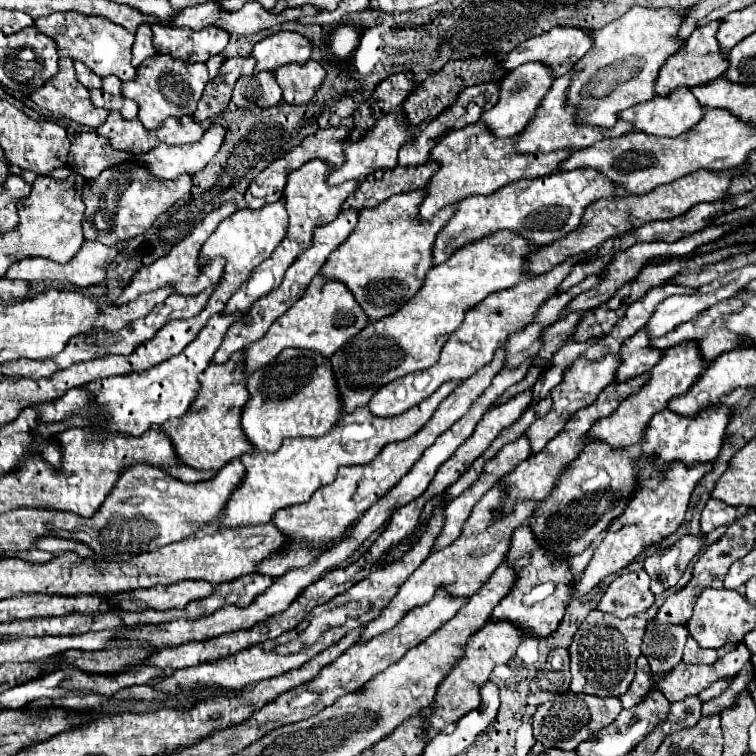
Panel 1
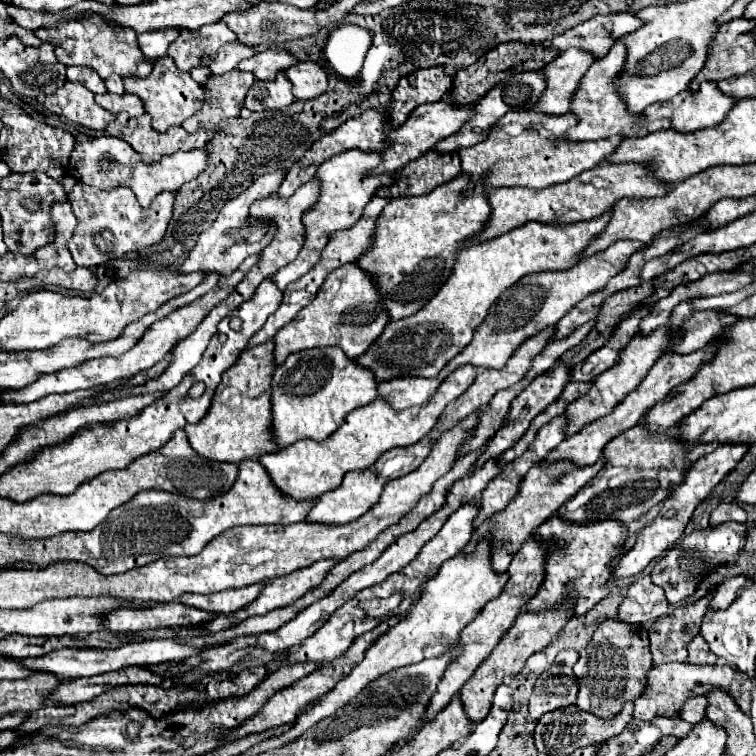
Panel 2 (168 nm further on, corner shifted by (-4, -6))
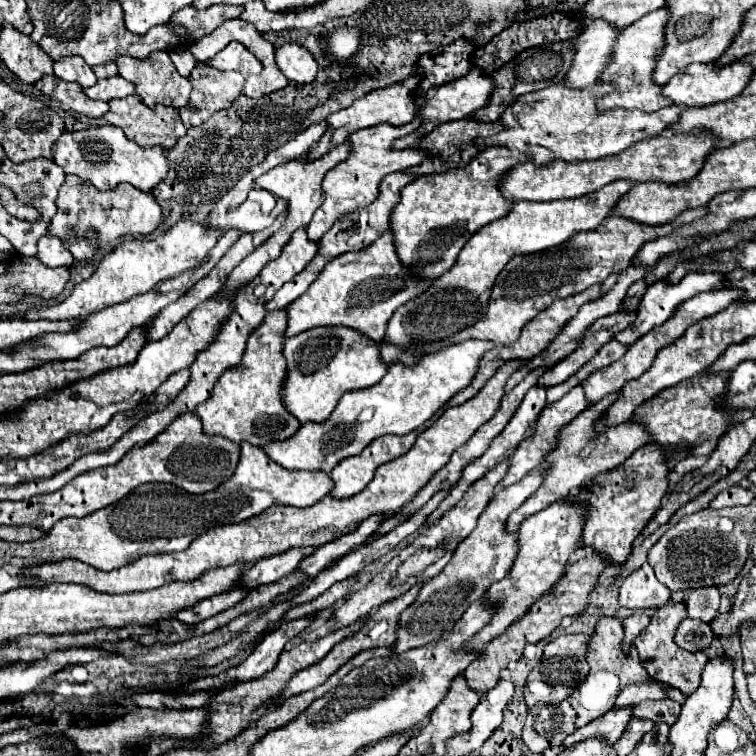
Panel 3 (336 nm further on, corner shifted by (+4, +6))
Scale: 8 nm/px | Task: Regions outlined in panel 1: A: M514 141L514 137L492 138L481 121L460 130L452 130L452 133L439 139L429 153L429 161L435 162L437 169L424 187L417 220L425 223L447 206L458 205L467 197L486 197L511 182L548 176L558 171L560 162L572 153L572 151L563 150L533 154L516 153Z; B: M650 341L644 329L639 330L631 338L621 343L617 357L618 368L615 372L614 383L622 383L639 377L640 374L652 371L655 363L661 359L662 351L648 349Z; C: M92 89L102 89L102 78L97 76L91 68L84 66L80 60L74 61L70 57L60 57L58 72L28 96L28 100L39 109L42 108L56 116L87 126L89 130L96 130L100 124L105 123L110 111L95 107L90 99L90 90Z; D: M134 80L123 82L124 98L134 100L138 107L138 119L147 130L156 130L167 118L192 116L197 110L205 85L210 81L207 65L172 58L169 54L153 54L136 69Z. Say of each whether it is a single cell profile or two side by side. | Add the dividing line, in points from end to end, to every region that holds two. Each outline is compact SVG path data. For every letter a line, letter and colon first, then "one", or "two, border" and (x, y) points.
A: one
B: one
C: two, border (74, 61), (75, 77), (89, 91)
D: one

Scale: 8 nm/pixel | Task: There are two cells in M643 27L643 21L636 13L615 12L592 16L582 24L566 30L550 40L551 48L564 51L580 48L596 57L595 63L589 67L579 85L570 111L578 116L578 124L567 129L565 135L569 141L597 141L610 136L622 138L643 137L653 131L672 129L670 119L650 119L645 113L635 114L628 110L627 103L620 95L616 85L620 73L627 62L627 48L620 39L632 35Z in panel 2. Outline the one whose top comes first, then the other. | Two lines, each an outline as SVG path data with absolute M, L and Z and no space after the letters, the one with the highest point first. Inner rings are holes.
M615 12L592 16L582 24L566 30L550 40L551 48L564 51L580 48L596 59L604 58L615 41L620 41L643 27L636 13Z
M615 41L604 58L596 59L589 67L579 85L570 111L578 116L578 124L567 129L569 141L597 141L610 136L622 138L643 137L653 131L672 129L670 119L650 119L645 113L635 114L628 110L627 103L616 85L620 73L627 62L627 48L624 43Z

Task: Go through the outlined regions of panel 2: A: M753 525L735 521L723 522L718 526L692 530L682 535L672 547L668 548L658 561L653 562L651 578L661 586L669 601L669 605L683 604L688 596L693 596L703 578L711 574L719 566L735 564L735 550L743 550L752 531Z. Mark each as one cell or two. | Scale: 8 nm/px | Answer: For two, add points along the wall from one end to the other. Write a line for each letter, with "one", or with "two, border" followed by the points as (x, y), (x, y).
A: one

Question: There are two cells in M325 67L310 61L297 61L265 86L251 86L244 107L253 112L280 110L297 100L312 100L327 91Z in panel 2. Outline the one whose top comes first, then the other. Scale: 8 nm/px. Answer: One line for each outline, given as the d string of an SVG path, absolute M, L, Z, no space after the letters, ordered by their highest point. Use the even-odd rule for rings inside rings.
M297 61L285 71L297 100L312 100L327 91L328 75L325 67L310 61Z
M284 71L265 86L251 86L245 97L244 107L253 112L280 110L295 102L292 85Z

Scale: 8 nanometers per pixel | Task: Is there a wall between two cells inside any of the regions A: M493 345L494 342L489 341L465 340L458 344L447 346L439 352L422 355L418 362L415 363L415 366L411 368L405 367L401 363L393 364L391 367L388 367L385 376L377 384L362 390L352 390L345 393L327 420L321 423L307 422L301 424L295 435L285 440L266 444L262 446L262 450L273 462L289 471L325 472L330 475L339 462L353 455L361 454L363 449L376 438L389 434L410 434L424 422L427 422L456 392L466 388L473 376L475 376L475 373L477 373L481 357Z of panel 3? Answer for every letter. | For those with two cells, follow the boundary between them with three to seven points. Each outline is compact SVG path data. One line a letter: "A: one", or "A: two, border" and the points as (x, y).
A: one

